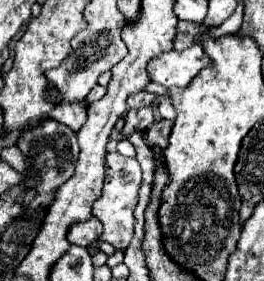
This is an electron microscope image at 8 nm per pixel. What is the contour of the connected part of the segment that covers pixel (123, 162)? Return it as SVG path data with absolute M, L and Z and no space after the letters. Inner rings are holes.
M111 152L105 158L105 168L107 168L107 174L105 174L103 192L101 192L101 198L97 200L97 204L93 204L93 216L97 216L101 220L103 234L101 234L101 240L97 240L97 244L91 244L87 248L91 254L97 252L97 246L103 240L111 242L115 248L125 252L125 248L129 246L129 240L133 238L133 224L135 224L133 210L135 210L135 204L137 204L137 188L143 181L142 171L136 158L126 159L117 152Z

